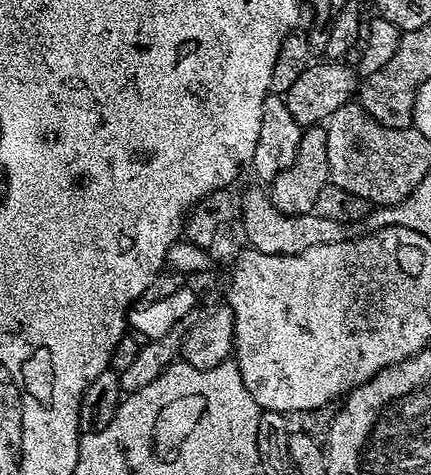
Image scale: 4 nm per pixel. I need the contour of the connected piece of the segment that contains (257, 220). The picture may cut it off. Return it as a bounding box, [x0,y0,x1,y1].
[239,185,350,254]

